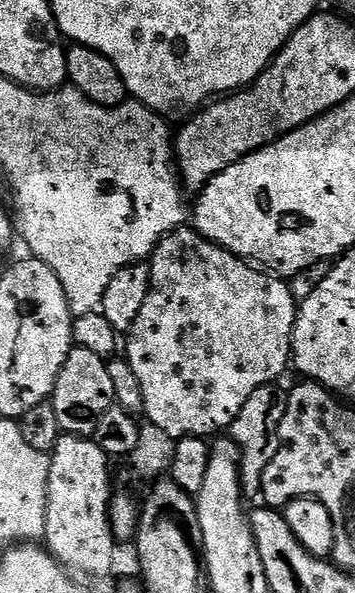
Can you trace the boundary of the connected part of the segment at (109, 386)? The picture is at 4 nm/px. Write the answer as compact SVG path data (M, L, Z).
M75 346L69 352L49 399L53 412L57 412L57 424L63 434L91 438L98 421L116 405L113 379L109 376L107 364L108 359L97 356L97 352L89 352L89 348Z

